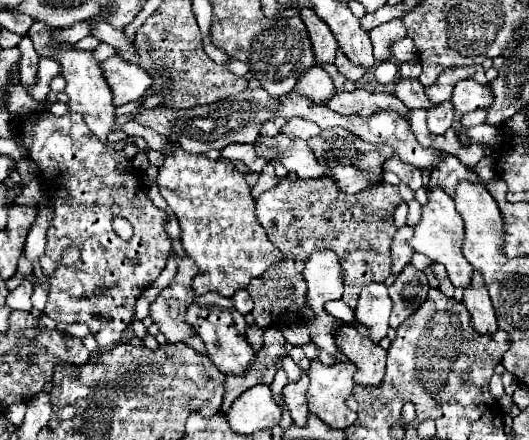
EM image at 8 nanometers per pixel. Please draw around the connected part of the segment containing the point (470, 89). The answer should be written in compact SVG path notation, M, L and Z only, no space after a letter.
M465 79L465 81L459 81L459 83L455 85L453 101L451 101L451 103L453 103L455 109L452 127L458 131L461 127L460 118L465 113L483 109L483 107L489 107L489 105L493 103L493 97L491 97L491 91L489 91L485 85L479 85L479 83L473 81L473 79Z

